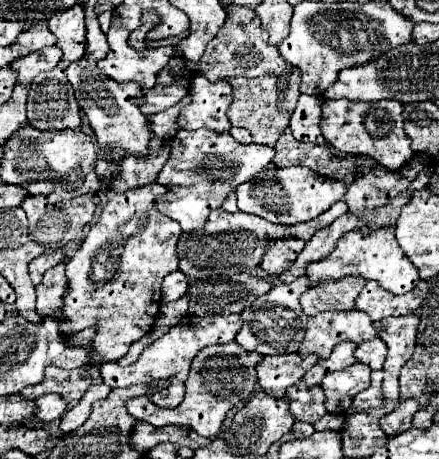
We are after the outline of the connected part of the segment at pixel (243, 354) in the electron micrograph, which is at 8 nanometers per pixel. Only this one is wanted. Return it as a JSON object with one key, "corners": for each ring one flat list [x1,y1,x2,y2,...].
{"corners":[[235,340,227,344,217,344,217,346,207,346,199,350,191,364,189,378,185,382,185,398,175,410,165,410,155,406,147,396,141,398,131,398,127,400,125,408,127,412,137,418,145,420,153,426,167,426,167,424,179,424,179,426,189,426,195,430,199,436,215,436,221,432,221,424,225,420,225,414,241,400,249,400,255,394,255,384,257,384,257,374,255,366,263,360,261,354,257,352,247,352,243,346,239,346]]}

